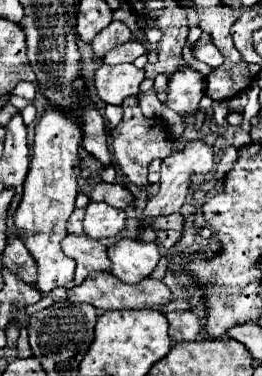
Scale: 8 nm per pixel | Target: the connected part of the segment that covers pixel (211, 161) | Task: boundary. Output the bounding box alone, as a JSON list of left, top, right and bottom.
[141,139,215,225]

